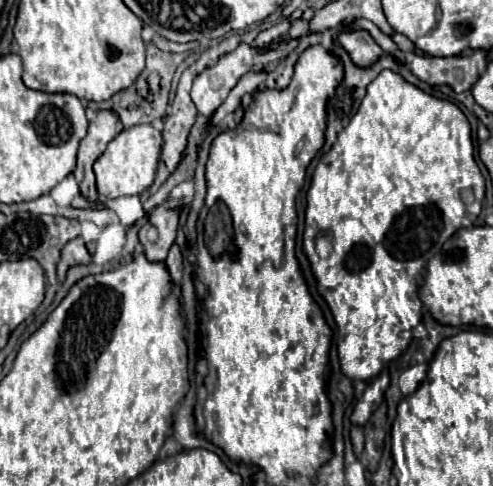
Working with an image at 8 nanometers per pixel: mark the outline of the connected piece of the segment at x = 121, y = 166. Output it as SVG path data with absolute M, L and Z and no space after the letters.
M133 125L123 129L107 149L97 157L93 171L97 177L97 193L103 201L117 199L123 195L139 195L151 183L157 171L157 155L161 153L161 133L151 125Z

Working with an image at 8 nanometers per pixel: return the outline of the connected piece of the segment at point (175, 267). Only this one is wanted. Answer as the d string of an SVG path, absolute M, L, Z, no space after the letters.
M177 243L171 245L165 263L167 263L167 267L169 267L169 273L171 273L173 283L179 285L179 281L181 281L181 277L183 277L183 257L181 257L181 249L179 249Z

